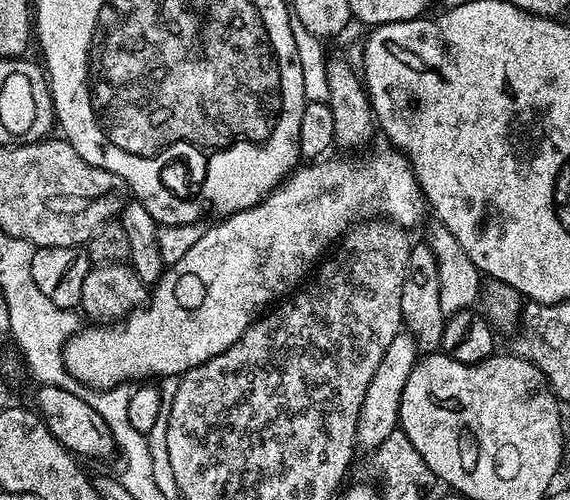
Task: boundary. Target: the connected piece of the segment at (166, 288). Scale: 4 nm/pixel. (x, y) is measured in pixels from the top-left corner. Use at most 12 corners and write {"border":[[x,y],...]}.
{"border":[[392,145],[298,166],[208,226],[124,323],[66,343],[83,385],[180,377],[296,292],[353,224],[413,229]]}

